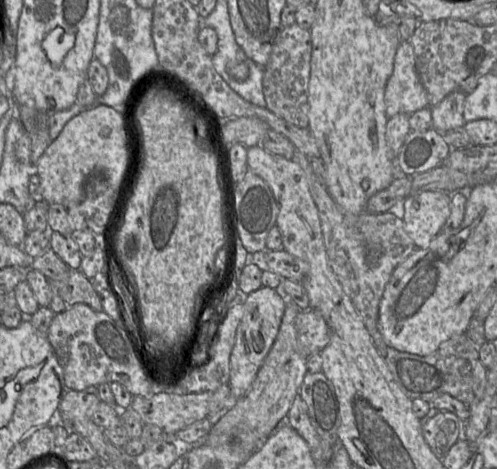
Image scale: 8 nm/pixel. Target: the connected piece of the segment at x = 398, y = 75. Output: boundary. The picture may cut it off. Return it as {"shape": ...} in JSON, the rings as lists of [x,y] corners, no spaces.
{"shape":[[[410,41],[398,46],[393,73],[385,88],[385,106],[388,118],[399,113],[412,113],[429,106],[427,92],[419,78],[414,49]]]}

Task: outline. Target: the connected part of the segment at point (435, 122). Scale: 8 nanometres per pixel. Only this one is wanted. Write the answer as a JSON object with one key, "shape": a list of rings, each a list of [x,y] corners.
{"shape":[[[454,91],[432,106],[432,127],[441,133],[463,128],[466,124],[463,116],[466,95],[461,91]]]}

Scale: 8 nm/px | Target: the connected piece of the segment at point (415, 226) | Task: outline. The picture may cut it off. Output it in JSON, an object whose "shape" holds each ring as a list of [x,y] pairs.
{"shape":[[[438,190],[411,193],[403,201],[404,229],[417,248],[428,248],[451,214],[451,194]]]}

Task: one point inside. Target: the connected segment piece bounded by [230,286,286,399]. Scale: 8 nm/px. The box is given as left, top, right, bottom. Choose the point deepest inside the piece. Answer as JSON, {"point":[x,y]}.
{"point":[264,308]}

